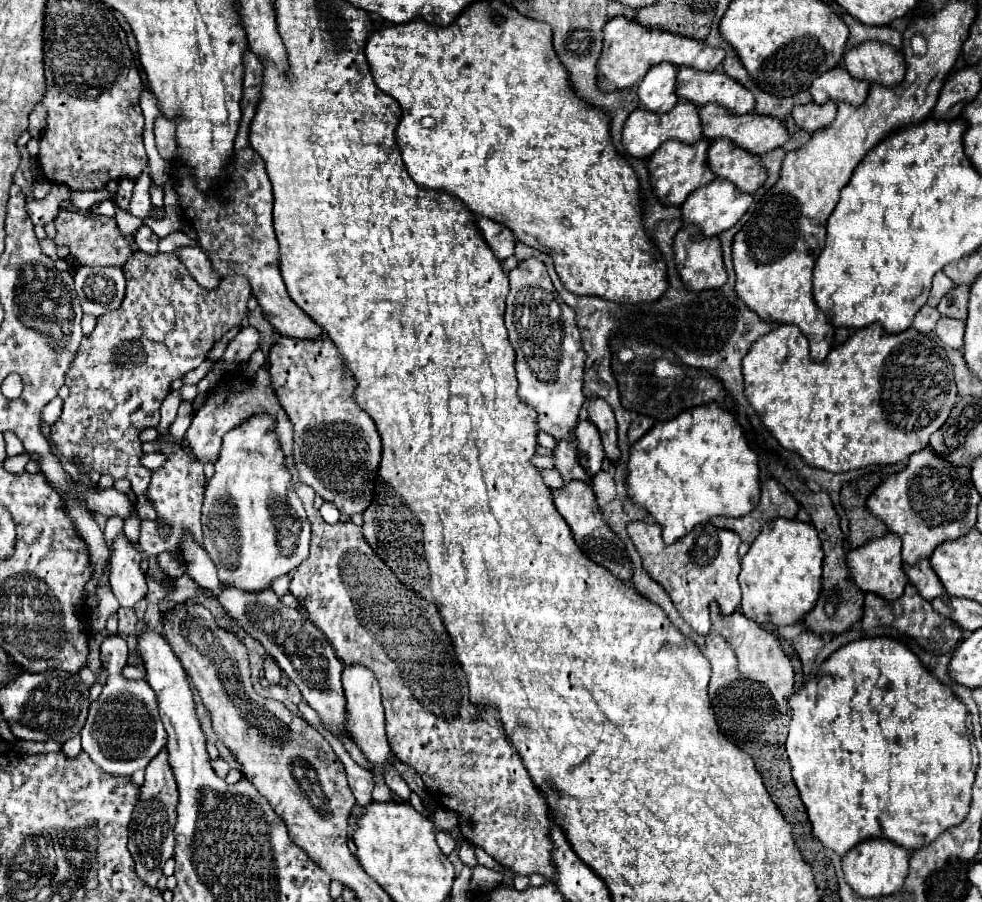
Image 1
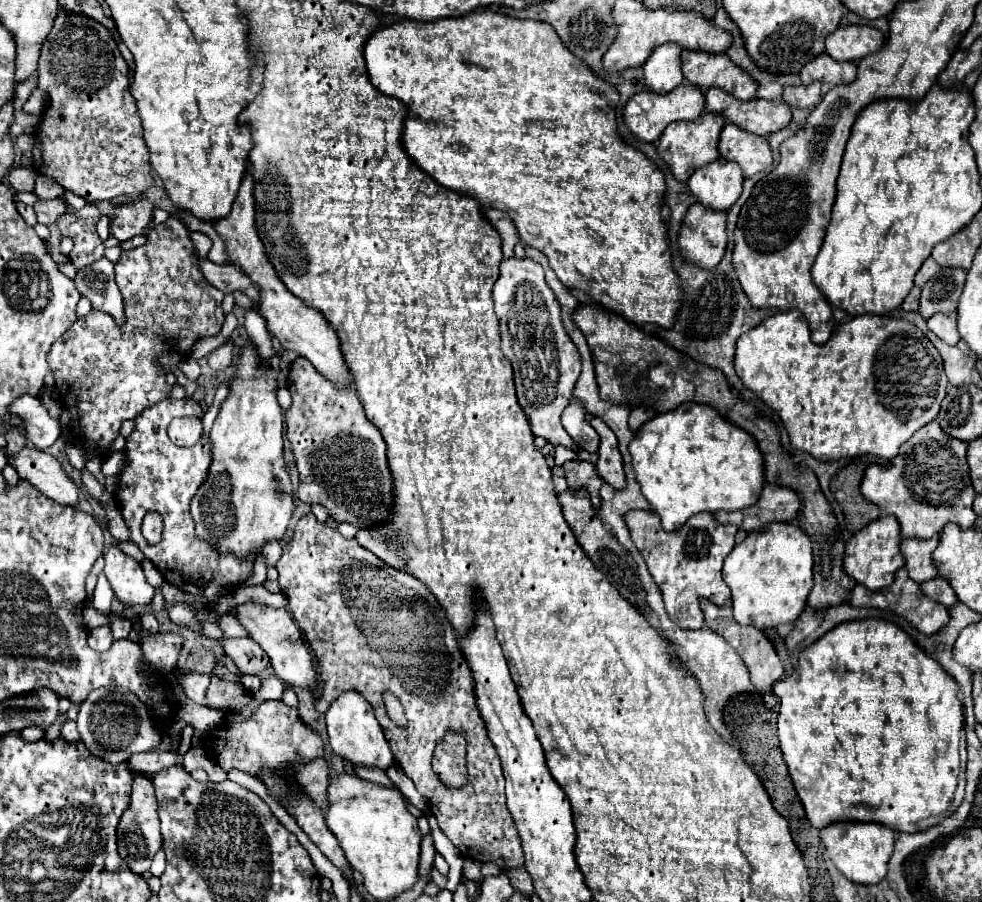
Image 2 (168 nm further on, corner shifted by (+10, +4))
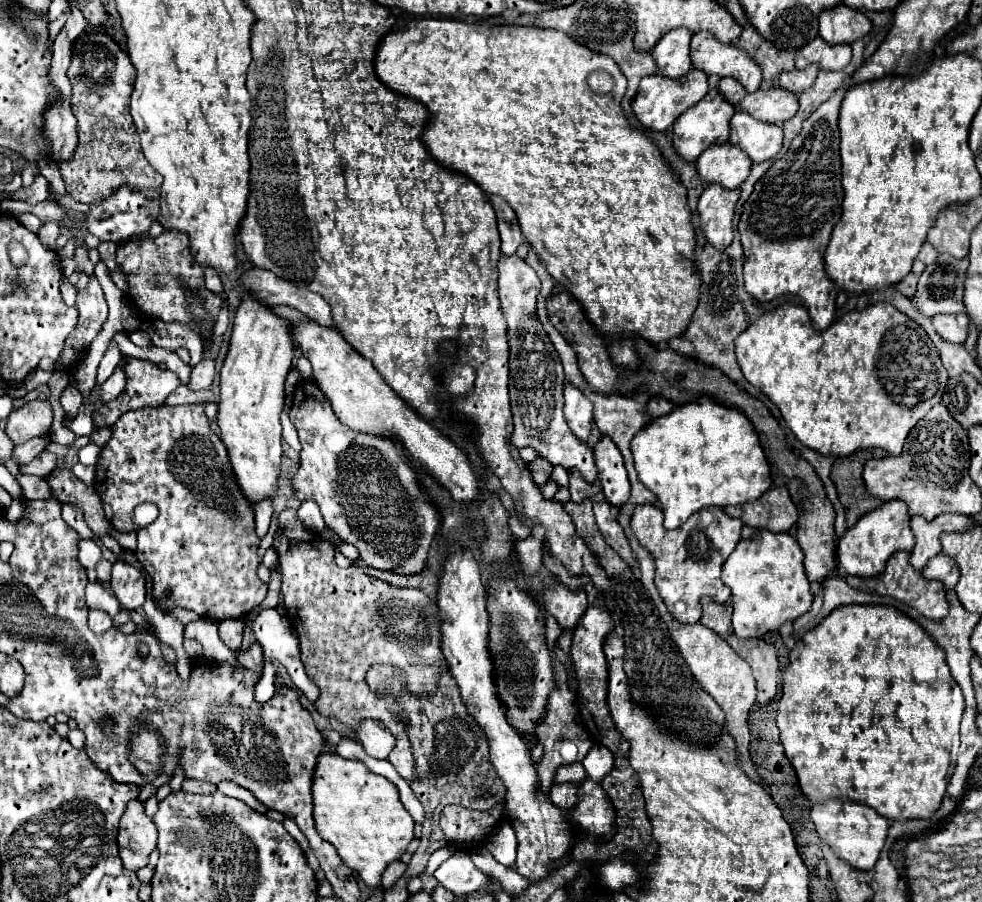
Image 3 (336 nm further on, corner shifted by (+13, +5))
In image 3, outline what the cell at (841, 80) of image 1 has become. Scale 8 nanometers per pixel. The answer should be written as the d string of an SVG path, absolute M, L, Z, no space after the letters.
M815 37L795 55L797 69L817 65L819 69L825 71L841 71L849 65L849 61L851 61L851 45L825 45L821 37Z

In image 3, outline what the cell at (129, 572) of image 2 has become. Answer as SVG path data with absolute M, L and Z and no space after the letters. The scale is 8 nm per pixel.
M117 561L111 575L111 589L123 609L137 609L145 603L145 577L131 565Z

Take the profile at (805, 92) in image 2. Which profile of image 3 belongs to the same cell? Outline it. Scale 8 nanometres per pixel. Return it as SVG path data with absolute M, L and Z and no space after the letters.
M809 65L809 69L803 69L803 71L795 69L793 73L781 73L779 87L799 95L799 93L803 93L803 91L813 87L813 83L817 79L817 73L819 73L819 69L815 65Z

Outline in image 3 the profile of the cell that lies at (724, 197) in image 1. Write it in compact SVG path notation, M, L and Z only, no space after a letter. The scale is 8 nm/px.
M725 143L725 145L713 145L701 153L701 157L695 161L699 179L707 185L721 185L725 189L739 189L741 183L749 177L751 161L745 157L745 153L737 151L737 147Z

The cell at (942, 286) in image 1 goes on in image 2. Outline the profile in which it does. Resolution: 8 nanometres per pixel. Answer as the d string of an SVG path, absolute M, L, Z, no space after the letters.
M930 256L930 258L926 258L926 260L924 260L924 264L922 264L922 268L918 270L918 274L916 274L916 280L914 280L914 282L922 288L922 286L924 286L924 282L926 282L930 276L934 276L938 270L940 270L938 262Z

